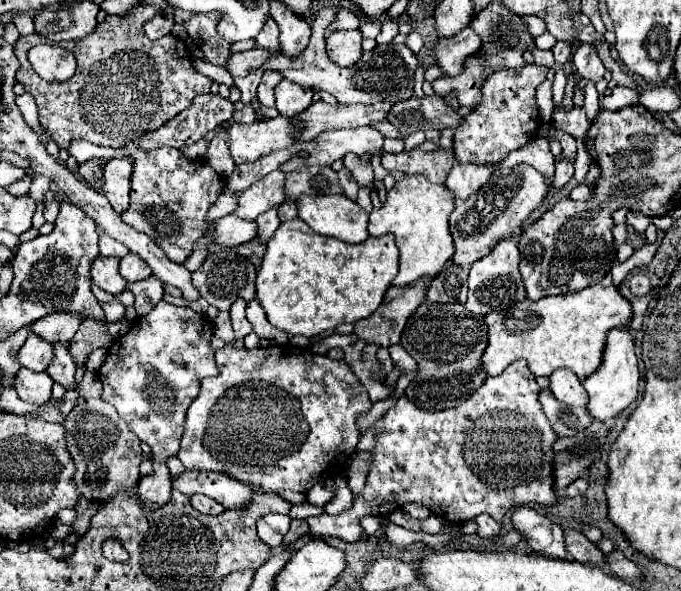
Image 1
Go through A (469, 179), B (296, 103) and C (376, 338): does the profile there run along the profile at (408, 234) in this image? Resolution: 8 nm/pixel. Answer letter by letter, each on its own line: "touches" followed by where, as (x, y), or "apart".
A: touches (449, 190)
B: apart
C: touches (412, 283)

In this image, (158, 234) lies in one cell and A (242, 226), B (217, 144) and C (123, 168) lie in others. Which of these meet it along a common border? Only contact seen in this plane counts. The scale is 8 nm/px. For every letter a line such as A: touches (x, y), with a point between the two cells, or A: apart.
A: touches (215, 231)
B: touches (215, 168)
C: touches (130, 182)

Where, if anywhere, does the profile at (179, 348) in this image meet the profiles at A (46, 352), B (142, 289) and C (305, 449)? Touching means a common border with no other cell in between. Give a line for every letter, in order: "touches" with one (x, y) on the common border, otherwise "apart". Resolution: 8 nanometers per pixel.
A: apart
B: touches (152, 309)
C: touches (195, 398)

